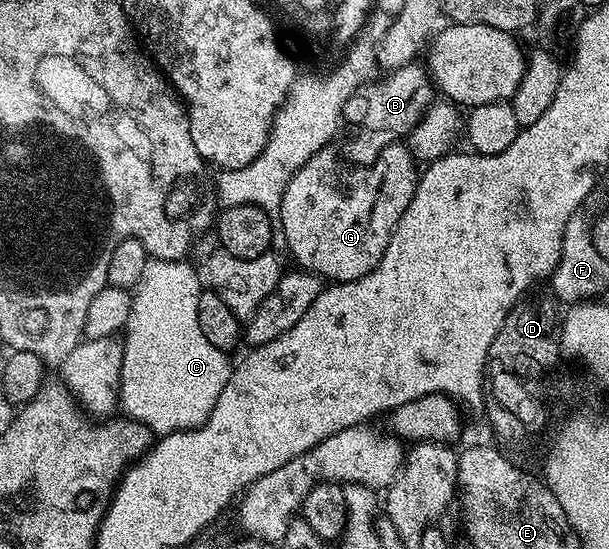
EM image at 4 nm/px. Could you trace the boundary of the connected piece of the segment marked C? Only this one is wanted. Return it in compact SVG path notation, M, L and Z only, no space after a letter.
M151 258L130 300L118 377L118 406L125 417L143 422L151 432L194 430L205 424L230 379L232 362L226 359L227 351L212 348L200 332L196 304L204 282L188 263Z

